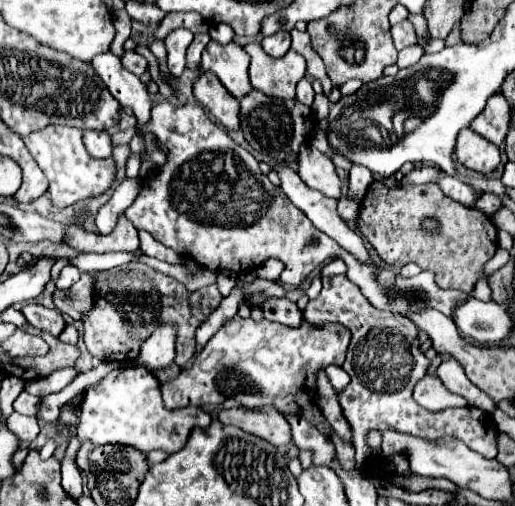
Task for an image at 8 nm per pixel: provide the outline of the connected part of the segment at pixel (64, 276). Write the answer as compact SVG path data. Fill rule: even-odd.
M65 266L59 274L59 280L57 280L57 290L67 290L71 288L75 282L79 280L79 270L75 266Z

